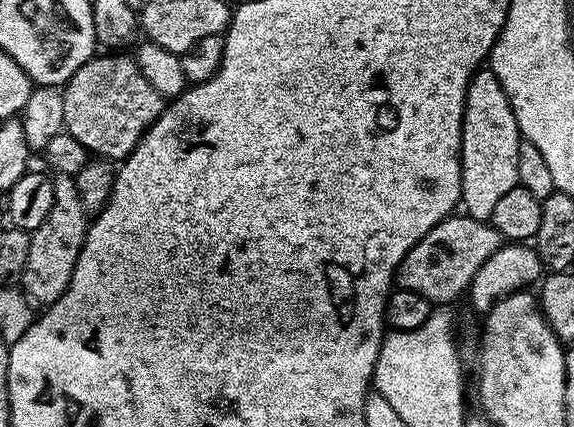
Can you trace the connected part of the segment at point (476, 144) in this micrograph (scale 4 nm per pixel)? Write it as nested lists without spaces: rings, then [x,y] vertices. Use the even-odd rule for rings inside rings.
[[[488,68],[479,69],[466,89],[466,103],[462,117],[462,201],[466,206],[465,213],[481,222],[490,222],[495,205],[512,188],[518,185],[518,161],[520,160],[520,144],[522,133],[518,130],[514,109],[510,97],[504,92],[500,80]]]

